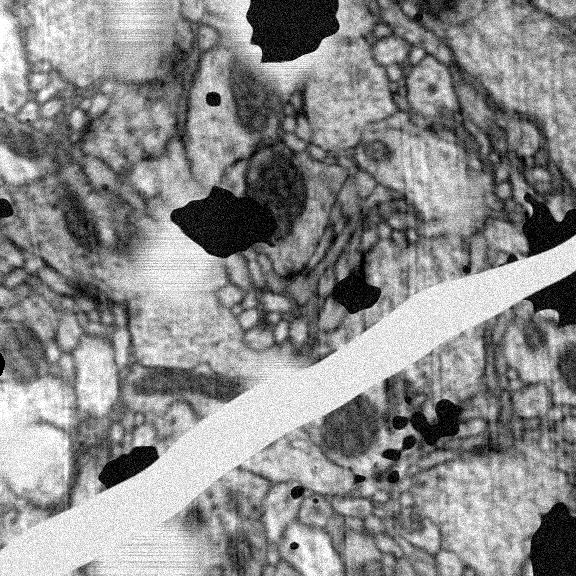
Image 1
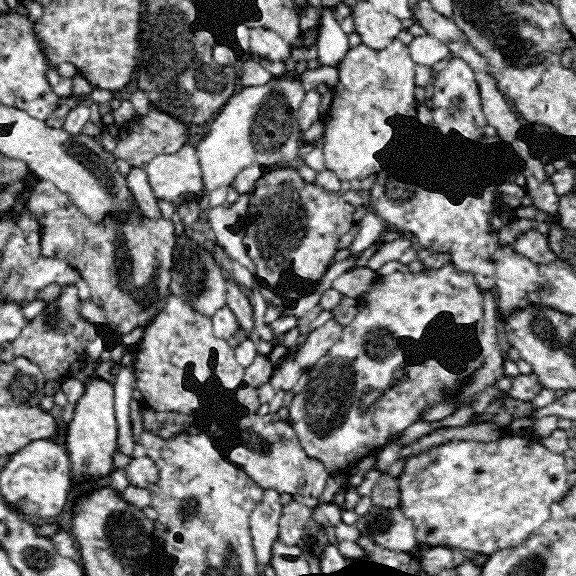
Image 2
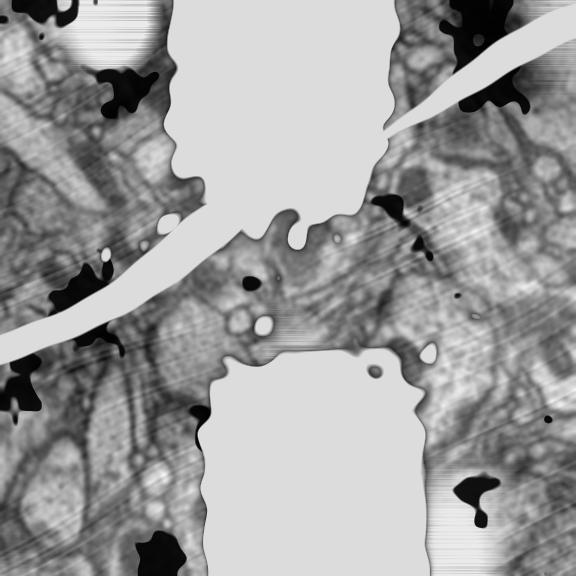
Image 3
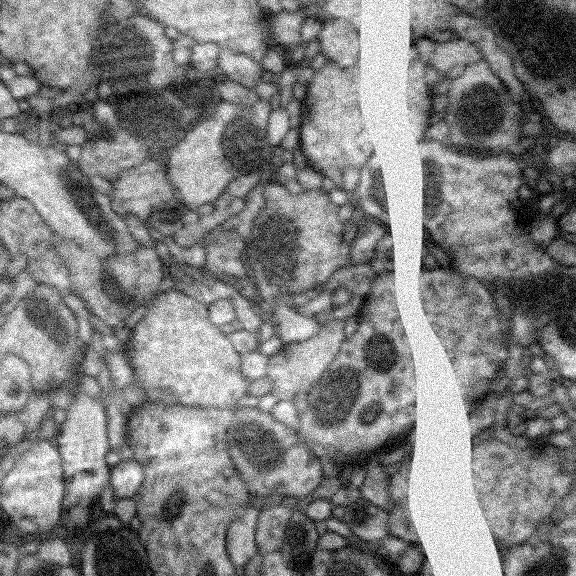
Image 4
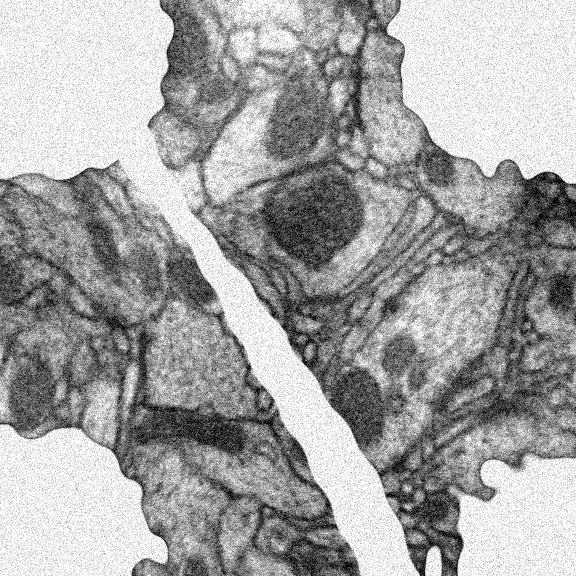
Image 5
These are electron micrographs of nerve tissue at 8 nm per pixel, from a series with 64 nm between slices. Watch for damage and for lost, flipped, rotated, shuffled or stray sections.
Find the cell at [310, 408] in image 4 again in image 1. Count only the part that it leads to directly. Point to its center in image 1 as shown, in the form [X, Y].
[369, 425]

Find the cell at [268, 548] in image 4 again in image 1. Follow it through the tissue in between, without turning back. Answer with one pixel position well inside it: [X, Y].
[315, 510]

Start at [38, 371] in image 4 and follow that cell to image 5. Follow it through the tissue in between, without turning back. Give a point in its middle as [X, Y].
[54, 336]

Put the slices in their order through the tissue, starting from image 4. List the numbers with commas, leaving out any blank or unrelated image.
4, 3, 2, 5, 1

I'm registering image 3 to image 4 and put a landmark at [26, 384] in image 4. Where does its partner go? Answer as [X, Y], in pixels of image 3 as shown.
[56, 359]

